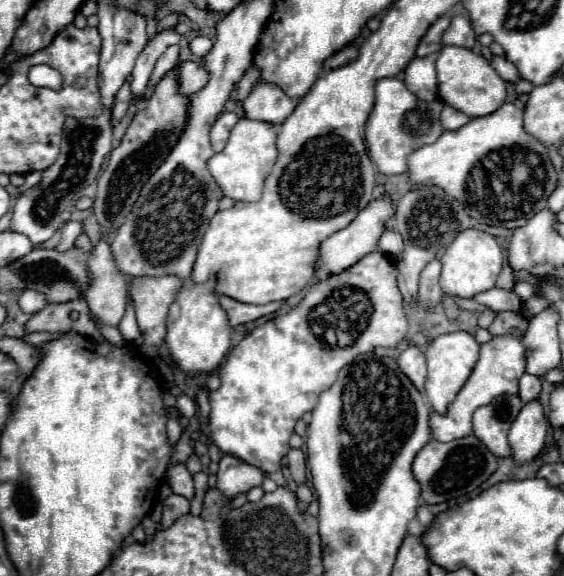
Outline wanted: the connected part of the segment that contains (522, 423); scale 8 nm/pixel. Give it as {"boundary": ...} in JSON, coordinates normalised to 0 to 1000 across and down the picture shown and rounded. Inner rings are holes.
{"boundary":[[[956,694],[934,698],[902,747],[902,771],[910,778],[910,795],[920,806],[941,802],[966,774],[970,729]]]}

